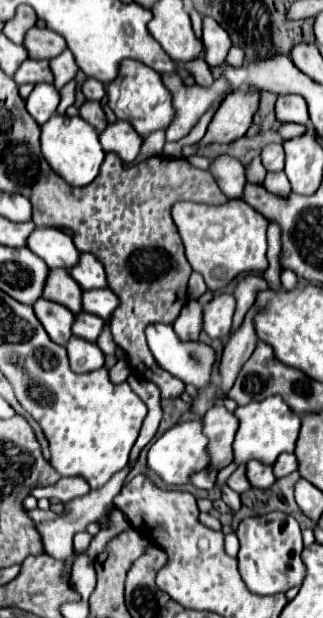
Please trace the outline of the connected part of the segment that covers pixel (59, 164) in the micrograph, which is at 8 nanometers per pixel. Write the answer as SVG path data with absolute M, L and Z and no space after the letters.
M55 114L49 122L41 126L41 150L51 168L67 180L71 186L87 186L99 174L99 168L105 160L105 152L99 144L97 130L85 122L81 116L59 116Z

